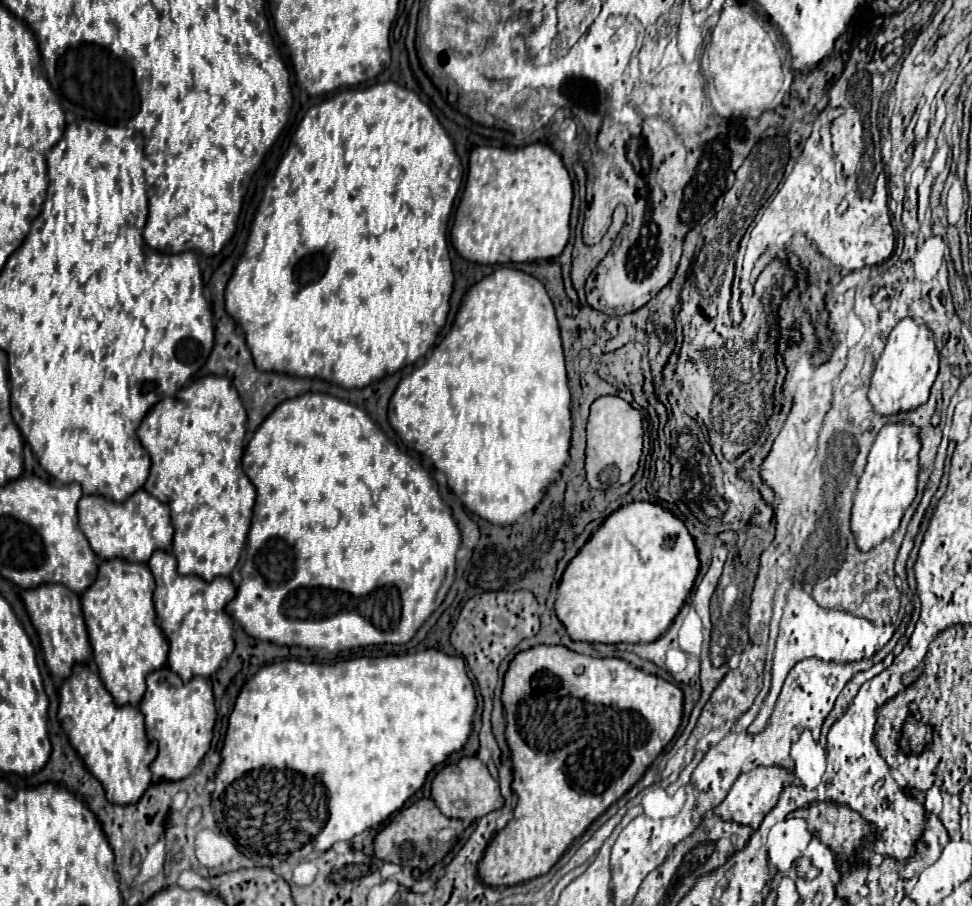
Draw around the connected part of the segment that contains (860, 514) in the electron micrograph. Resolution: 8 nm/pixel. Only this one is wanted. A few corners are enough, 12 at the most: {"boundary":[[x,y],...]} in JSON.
{"boundary":[[886,424],[850,512],[854,544],[878,546],[916,496],[916,426]]}

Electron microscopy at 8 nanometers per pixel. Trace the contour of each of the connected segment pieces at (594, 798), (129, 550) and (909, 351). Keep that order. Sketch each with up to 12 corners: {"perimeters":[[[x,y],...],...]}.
{"perimeters":[[[546,644],[504,674],[512,820],[546,874],[674,738],[676,684]],[[144,488],[124,502],[78,502],[100,560],[148,562],[174,532],[168,504]],[[900,320],[876,362],[876,414],[928,400],[938,352],[926,324]]]}

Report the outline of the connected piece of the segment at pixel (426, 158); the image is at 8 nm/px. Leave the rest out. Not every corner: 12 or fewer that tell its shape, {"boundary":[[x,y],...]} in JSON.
{"boundary":[[396,82],[312,106],[226,286],[364,388],[450,310],[462,164]]}

